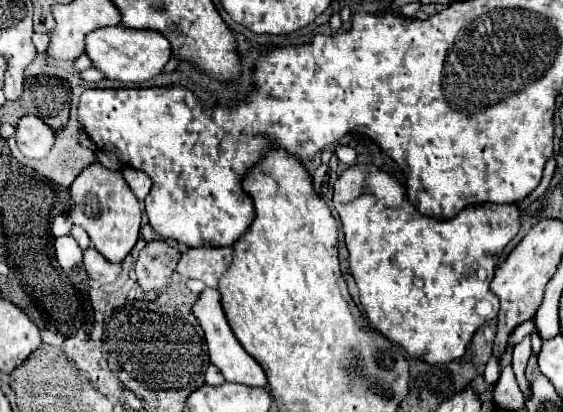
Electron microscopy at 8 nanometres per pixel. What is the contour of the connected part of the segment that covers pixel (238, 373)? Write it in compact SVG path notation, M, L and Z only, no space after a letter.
M206 289L200 299L194 305L194 315L198 317L204 333L206 333L206 345L208 345L208 355L210 361L222 371L222 375L226 377L226 381L230 383L240 383L240 385L248 385L248 387L266 387L268 379L264 375L264 371L260 369L260 365L256 363L256 359L252 359L244 347L238 343L238 339L234 337L232 329L228 327L228 321L224 317L222 305L220 305L220 293L216 289Z

